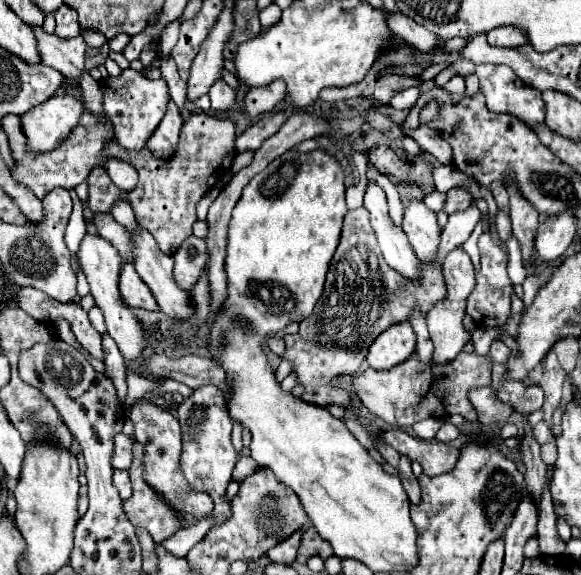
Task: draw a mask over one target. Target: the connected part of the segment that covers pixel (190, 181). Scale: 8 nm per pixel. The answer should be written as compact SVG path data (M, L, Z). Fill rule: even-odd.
M195 112L183 122L179 140L181 144L173 152L175 156L169 156L167 160L155 158L147 146L141 150L127 150L121 148L117 140L109 140L103 146L103 156L125 160L137 168L139 184L131 192L123 193L119 188L115 188L103 166L95 166L87 178L87 206L94 213L110 213L116 199L129 200L133 204L137 222L155 236L159 248L165 254L173 254L179 248L181 240L191 234L191 226L197 222L197 202L221 180L223 174L229 172L235 158L235 122L231 118L217 118L205 112Z

